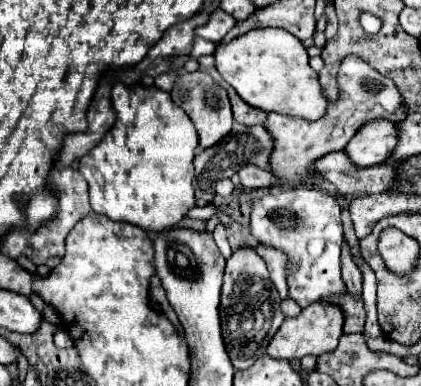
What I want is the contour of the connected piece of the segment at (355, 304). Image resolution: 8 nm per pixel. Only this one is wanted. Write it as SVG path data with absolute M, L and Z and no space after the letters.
M348 291L338 293L338 295L328 295L322 297L322 301L332 303L342 309L344 313L344 333L362 333L364 331L364 321L366 321L366 309L362 295L350 295Z

